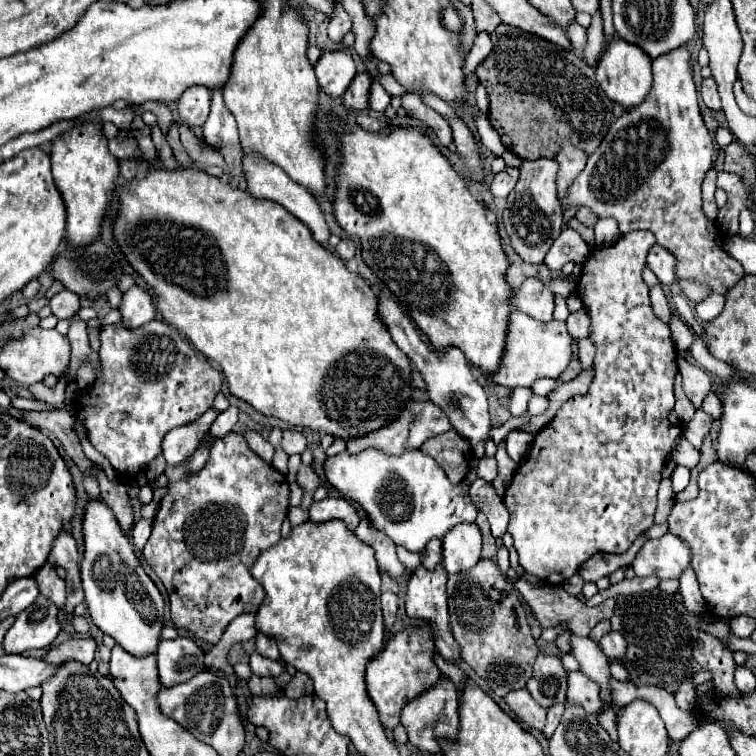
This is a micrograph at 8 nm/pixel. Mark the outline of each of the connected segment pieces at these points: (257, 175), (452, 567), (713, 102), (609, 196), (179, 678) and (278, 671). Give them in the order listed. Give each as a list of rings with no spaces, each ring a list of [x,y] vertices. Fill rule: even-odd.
[[[244,157],[244,171],[248,177],[248,191],[250,195],[254,195],[256,199],[270,199],[280,203],[286,211],[290,211],[294,217],[298,217],[302,223],[306,223],[310,227],[310,231],[314,233],[314,239],[328,247],[328,225],[322,217],[322,211],[318,207],[316,201],[312,201],[312,197],[308,197],[308,193],[304,193],[304,189],[300,189],[300,185],[292,185],[292,181],[288,181],[288,177],[284,177],[284,173],[280,173],[280,169],[276,169],[276,165],[260,165],[260,157]]]
[[[476,523],[468,525],[456,525],[448,537],[442,539],[444,545],[444,569],[448,575],[470,571],[480,561],[482,551],[482,537]]]
[[[710,77],[710,79],[704,79],[702,87],[700,87],[700,97],[702,101],[706,103],[708,109],[712,111],[720,111],[720,97],[718,97],[718,91],[716,91],[716,81]]]
[[[678,47],[672,53],[664,53],[652,61],[654,83],[646,99],[628,111],[624,111],[608,129],[602,145],[596,149],[592,157],[588,157],[588,165],[574,179],[570,187],[570,195],[566,205],[586,205],[598,217],[612,217],[618,221],[620,233],[630,233],[636,229],[648,229],[656,235],[656,243],[674,251],[678,259],[678,279],[690,279],[710,289],[710,295],[694,305],[696,315],[702,321],[710,321],[720,315],[724,309],[724,301],[728,291],[744,277],[744,269],[740,261],[728,255],[724,249],[722,231],[718,231],[716,221],[710,221],[702,209],[702,179],[706,171],[714,167],[716,147],[710,131],[704,125],[698,91],[690,71],[690,53],[686,47]]]
[[[190,637],[160,641],[156,659],[162,685],[188,681],[204,667],[204,651]]]
[[[260,653],[250,655],[250,669],[258,677],[280,677],[284,673],[284,665],[280,661],[262,657]]]

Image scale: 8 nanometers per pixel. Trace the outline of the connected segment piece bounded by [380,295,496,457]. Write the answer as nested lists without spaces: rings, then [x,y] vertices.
[[[380,295],[380,319],[390,329],[390,335],[394,339],[394,343],[410,357],[410,361],[418,367],[418,371],[426,379],[430,401],[434,405],[438,405],[448,415],[452,429],[456,433],[460,433],[460,437],[464,441],[468,441],[470,447],[476,447],[476,445],[482,443],[484,445],[484,455],[494,457],[496,455],[496,443],[490,437],[492,423],[490,423],[490,415],[488,415],[486,393],[484,393],[484,387],[480,385],[480,381],[476,379],[472,367],[468,365],[464,353],[460,353],[460,349],[448,349],[444,353],[430,351],[424,345],[424,341],[418,337],[418,333],[414,329],[414,323],[406,317],[406,313],[392,299],[388,299],[384,295]]]

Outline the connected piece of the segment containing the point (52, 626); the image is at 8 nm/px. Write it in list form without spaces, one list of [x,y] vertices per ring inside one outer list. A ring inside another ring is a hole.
[[[44,597],[30,605],[16,617],[16,623],[8,629],[2,647],[6,655],[22,655],[32,649],[44,649],[54,643],[60,633],[56,621],[58,609]]]

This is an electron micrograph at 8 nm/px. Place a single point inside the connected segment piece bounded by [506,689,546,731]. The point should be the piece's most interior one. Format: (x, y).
(520, 702)

